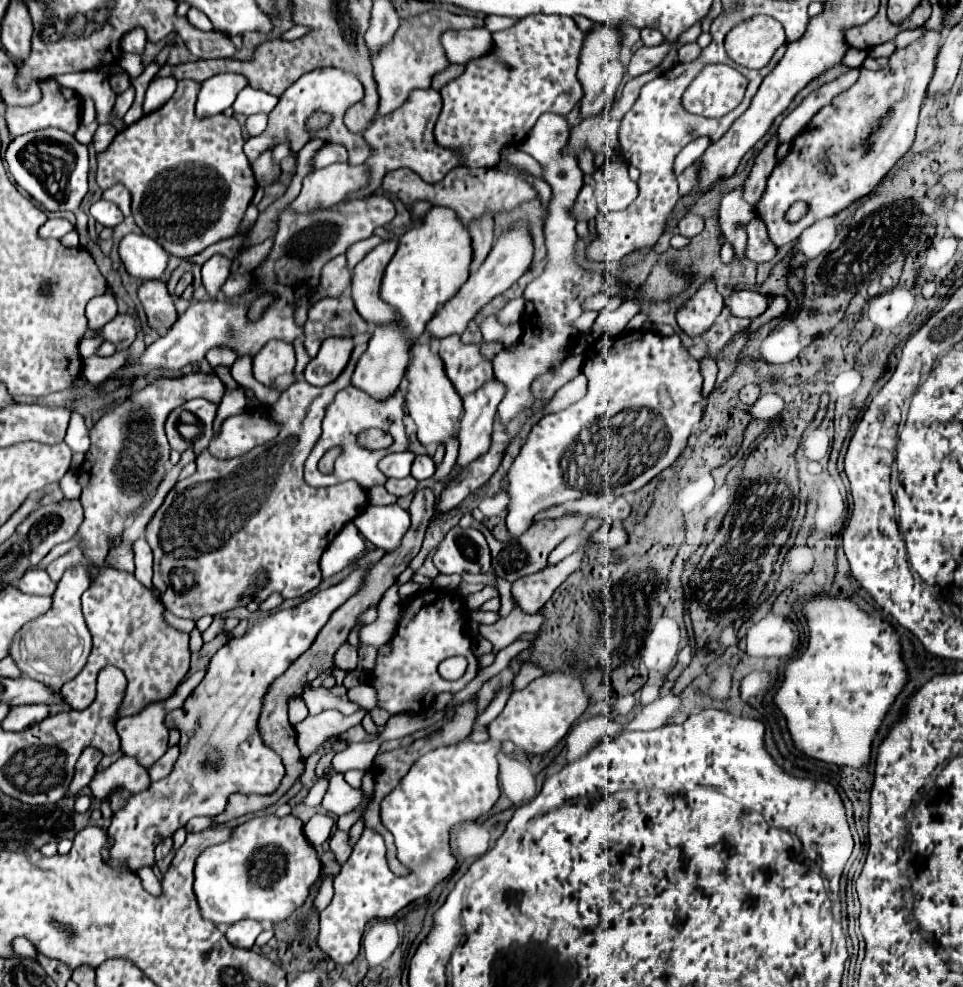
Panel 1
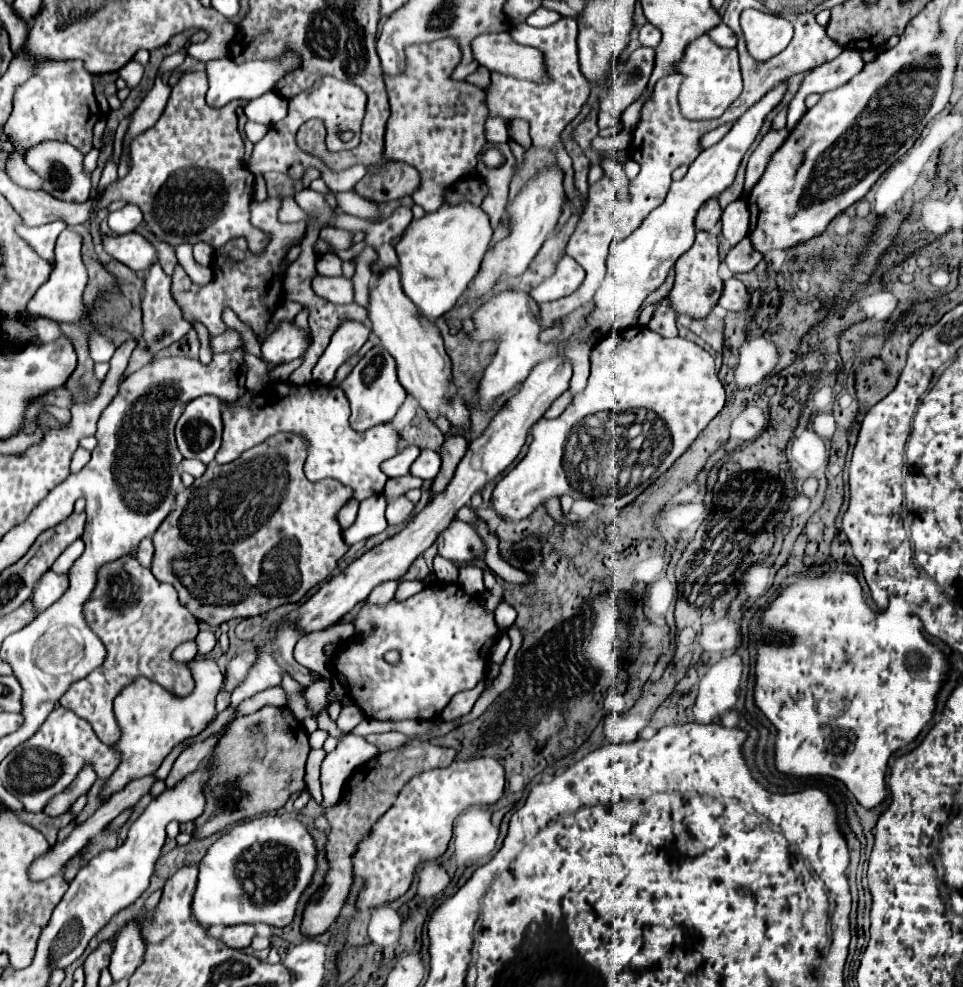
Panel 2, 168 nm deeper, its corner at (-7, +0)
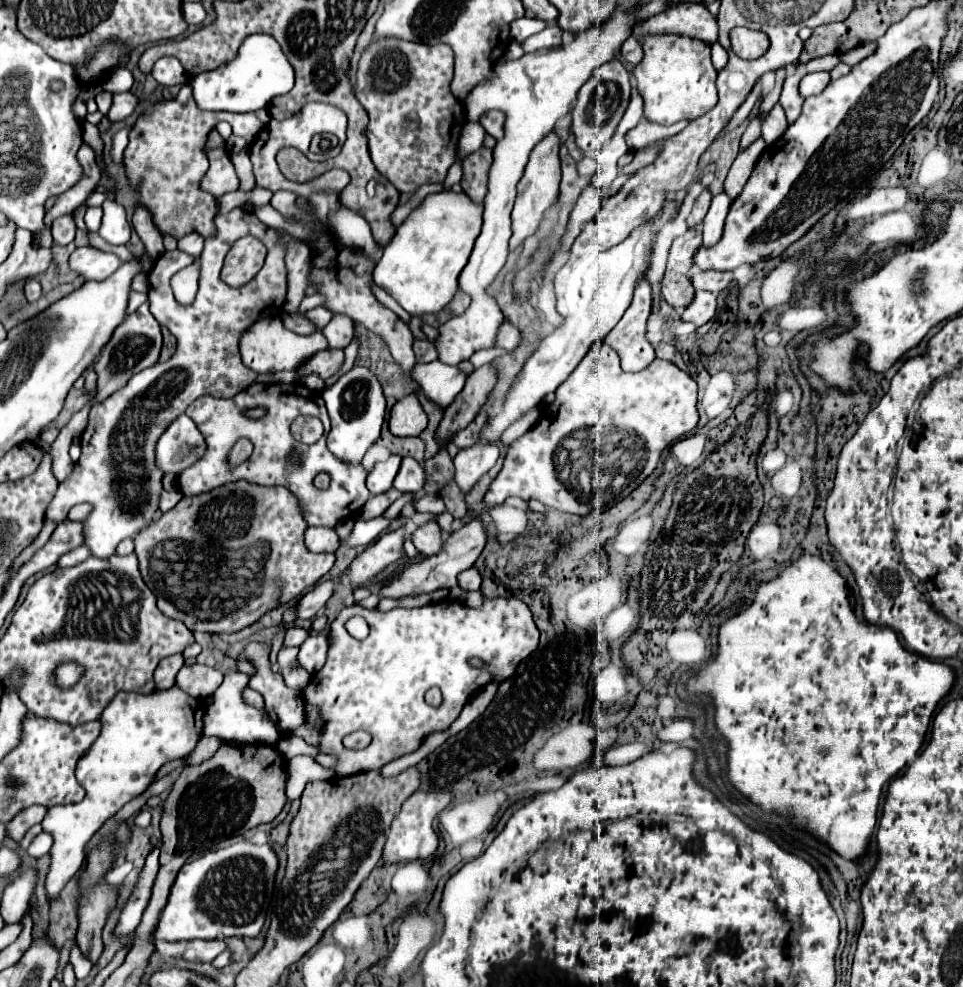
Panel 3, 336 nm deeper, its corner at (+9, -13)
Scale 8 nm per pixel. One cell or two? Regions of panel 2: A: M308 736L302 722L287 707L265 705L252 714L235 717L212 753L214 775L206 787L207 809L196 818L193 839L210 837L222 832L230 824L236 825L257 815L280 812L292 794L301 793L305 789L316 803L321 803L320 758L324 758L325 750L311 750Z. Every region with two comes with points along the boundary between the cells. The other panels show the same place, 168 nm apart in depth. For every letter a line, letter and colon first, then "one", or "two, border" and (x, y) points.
A: two, border (311, 750), (304, 764), (303, 780), (306, 788)

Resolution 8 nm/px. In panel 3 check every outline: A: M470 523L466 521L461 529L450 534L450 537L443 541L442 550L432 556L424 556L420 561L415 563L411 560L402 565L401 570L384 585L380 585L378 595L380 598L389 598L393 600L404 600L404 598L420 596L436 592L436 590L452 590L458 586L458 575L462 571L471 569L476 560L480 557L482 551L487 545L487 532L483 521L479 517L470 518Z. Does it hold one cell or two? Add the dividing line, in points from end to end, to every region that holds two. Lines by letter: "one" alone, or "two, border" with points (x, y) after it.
A: one

